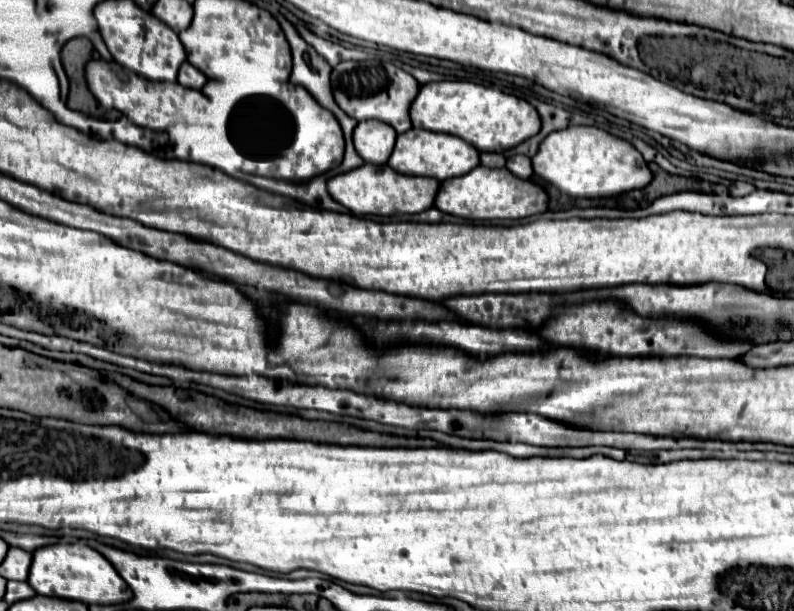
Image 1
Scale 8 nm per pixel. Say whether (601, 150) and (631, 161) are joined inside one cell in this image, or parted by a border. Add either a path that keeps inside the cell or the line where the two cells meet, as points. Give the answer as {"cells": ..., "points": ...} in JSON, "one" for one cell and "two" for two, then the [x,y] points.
{"cells":"one","points":[[609,142],[630,160]]}

